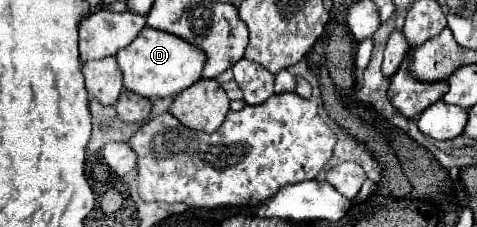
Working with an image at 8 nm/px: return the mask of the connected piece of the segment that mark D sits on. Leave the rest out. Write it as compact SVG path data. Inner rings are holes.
M145 26L139 32L139 36L133 40L133 44L129 44L129 48L123 48L121 52L117 52L115 58L123 74L123 88L139 96L145 96L149 100L173 96L189 88L201 78L201 70L205 66L205 56L201 50L193 48L191 44L187 44L185 40L173 34L167 34L149 26Z

